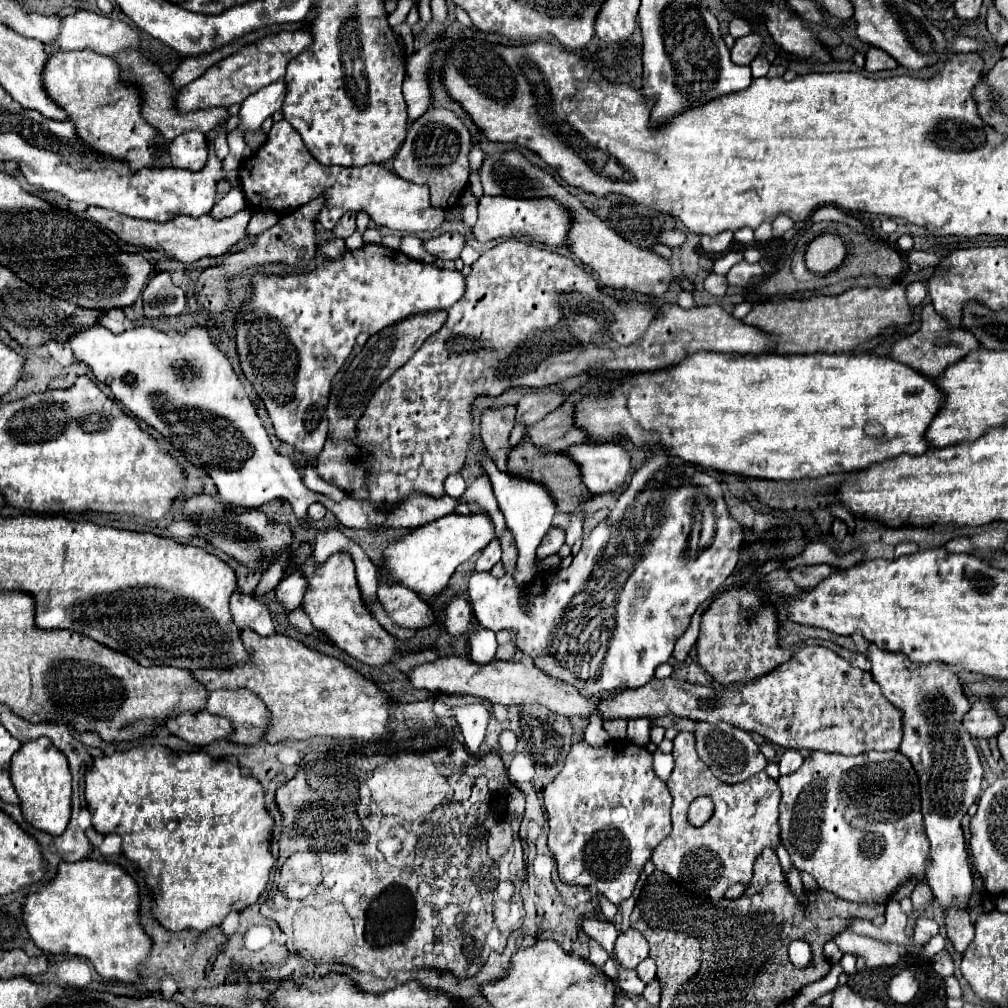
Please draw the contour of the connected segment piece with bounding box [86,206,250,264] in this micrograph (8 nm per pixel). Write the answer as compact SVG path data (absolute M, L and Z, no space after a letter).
M88 206L86 214L98 222L102 228L114 232L124 244L134 244L134 246L142 246L142 248L152 248L152 250L160 250L164 252L168 258L184 262L184 264L192 264L198 262L200 258L216 258L226 254L226 250L230 250L234 244L238 244L240 240L246 238L246 226L250 220L250 210L240 210L236 216L224 218L224 220L214 220L212 216L204 214L200 218L192 218L192 216L176 216L168 222L154 222L154 220L136 220L130 216L120 216L118 212L108 212L96 206Z

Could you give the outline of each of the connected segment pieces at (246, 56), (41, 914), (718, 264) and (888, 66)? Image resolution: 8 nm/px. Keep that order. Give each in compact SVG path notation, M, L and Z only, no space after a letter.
M282 30L274 36L266 36L254 44L248 44L240 52L216 62L200 78L184 86L176 96L176 108L178 112L194 112L212 106L242 104L250 94L282 78L288 62L300 52L304 52L310 44L312 44L312 34L306 30L294 30L294 32Z
M80 860L80 862L60 862L56 876L38 892L28 894L22 904L22 920L28 928L32 942L42 952L82 956L102 978L118 978L120 982L140 980L140 962L150 954L152 940L142 932L138 922L138 884L116 864L102 860Z
M730 250L724 256L720 256L713 264L713 272L716 274L726 274L734 264L738 264L742 260L742 252L738 250Z
M870 48L866 54L866 70L868 72L878 72L878 70L892 70L896 68L896 60L892 56L888 56L886 52L882 52L880 48Z

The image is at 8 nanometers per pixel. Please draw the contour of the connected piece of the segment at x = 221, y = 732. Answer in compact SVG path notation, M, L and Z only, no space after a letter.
M208 710L182 712L174 720L168 720L168 724L164 726L170 730L170 734L196 746L210 744L216 738L228 738L228 734L232 732L230 720L222 716L214 716Z

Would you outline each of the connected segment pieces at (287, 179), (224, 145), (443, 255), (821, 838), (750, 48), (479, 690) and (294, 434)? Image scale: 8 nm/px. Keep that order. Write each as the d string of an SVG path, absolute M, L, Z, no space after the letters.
M274 122L268 140L238 166L238 180L248 200L250 210L272 210L276 214L292 212L310 200L324 198L324 208L318 212L316 222L326 230L332 230L346 212L366 212L376 226L402 232L436 230L444 222L444 210L430 206L430 194L426 186L412 184L392 174L380 164L368 164L362 168L322 166L312 158L296 130L286 122Z
M216 126L214 130L218 130L218 138L214 140L214 150L216 150L216 156L218 160L224 160L228 156L228 142L226 142L226 134L222 134L222 126Z
M440 234L424 240L424 248L440 260L456 260L464 248L466 240L460 234Z
M812 752L806 760L804 766L788 776L778 778L778 786L782 790L782 800L780 800L780 838L786 844L792 864L808 872L816 884L832 894L836 894L842 900L848 902L886 902L890 896L894 896L896 888L906 882L910 874L916 874L920 880L926 874L926 858L928 858L928 838L924 832L924 822L922 822L922 812L920 812L920 784L918 776L910 764L910 760L900 754L900 752L868 752L868 754L858 754L858 756L844 756L844 754L830 754L830 752Z
M752 32L752 34L748 34L748 36L738 38L736 44L734 44L734 48L730 50L730 54L732 54L732 60L734 60L736 64L748 66L748 64L758 56L760 48L762 48L762 36L756 34L756 32Z
M444 656L432 662L416 664L414 668L408 670L408 680L412 682L414 688L420 690L430 690L430 692L446 692L446 694L456 694L456 696L476 696L482 700L490 700L492 704L504 704L504 706L514 706L514 704L542 704L550 708L556 714L562 716L590 716L592 706L590 700L580 696L576 688L568 682L556 680L548 674L544 674L540 668L532 664L532 660L494 660L488 664L476 664L474 660L466 656Z
M366 244L360 250L346 250L338 260L326 260L314 272L290 276L256 276L252 302L248 302L236 322L236 344L246 378L256 388L272 418L276 436L298 448L308 460L316 458L328 438L328 394L336 372L348 360L360 332L376 334L412 314L450 308L464 296L466 276L458 270L440 270L406 258L400 250Z

